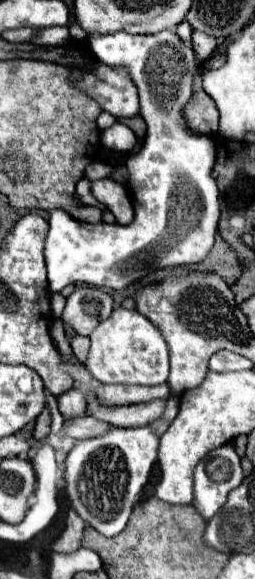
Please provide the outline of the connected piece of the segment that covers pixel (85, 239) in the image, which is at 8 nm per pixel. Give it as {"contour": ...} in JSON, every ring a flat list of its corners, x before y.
{"contour":[[163,30,159,34,137,36,137,34,107,34,89,38,91,50,97,60,111,68,123,68,131,76,133,84,139,90,141,100,141,116,147,122,147,136,143,148,127,158,129,168,129,194,135,208,135,220,129,226,121,224,89,224,79,222,65,214,63,210,49,210,49,236,45,240,45,264,49,272,49,288,53,292,63,290,67,284,85,282,90,286,111,290,123,290,127,284,147,276,155,268,167,266,187,266,199,264,207,258,213,248,217,222,219,222,219,190,215,178,211,176,217,150,211,138,191,134,185,126,185,118,181,114,185,102,191,98,191,82,197,72,197,58,193,48,177,38,175,32]]}

